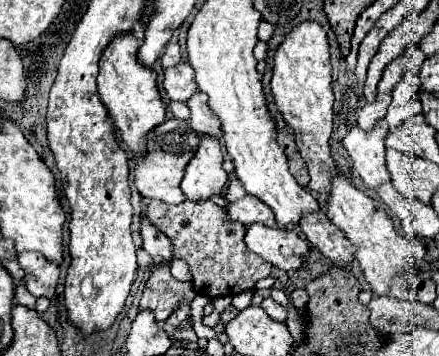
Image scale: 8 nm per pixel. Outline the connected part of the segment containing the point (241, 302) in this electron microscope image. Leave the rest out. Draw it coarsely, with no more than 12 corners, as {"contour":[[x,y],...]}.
{"contour":[[255,289],[233,295],[235,309],[243,311],[251,305]]}

